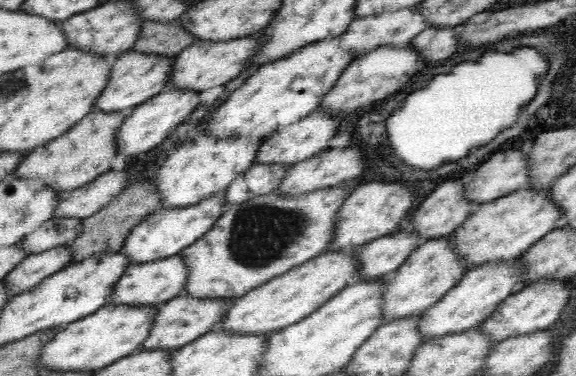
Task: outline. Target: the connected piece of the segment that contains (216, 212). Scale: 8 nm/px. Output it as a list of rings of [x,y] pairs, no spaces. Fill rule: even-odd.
[[[211,198],[199,203],[197,207],[182,208],[182,210],[157,210],[146,216],[139,224],[136,224],[119,250],[119,255],[127,260],[128,264],[157,263],[169,257],[179,255],[183,248],[191,246],[199,237],[211,230],[215,220],[226,208],[222,199]]]

